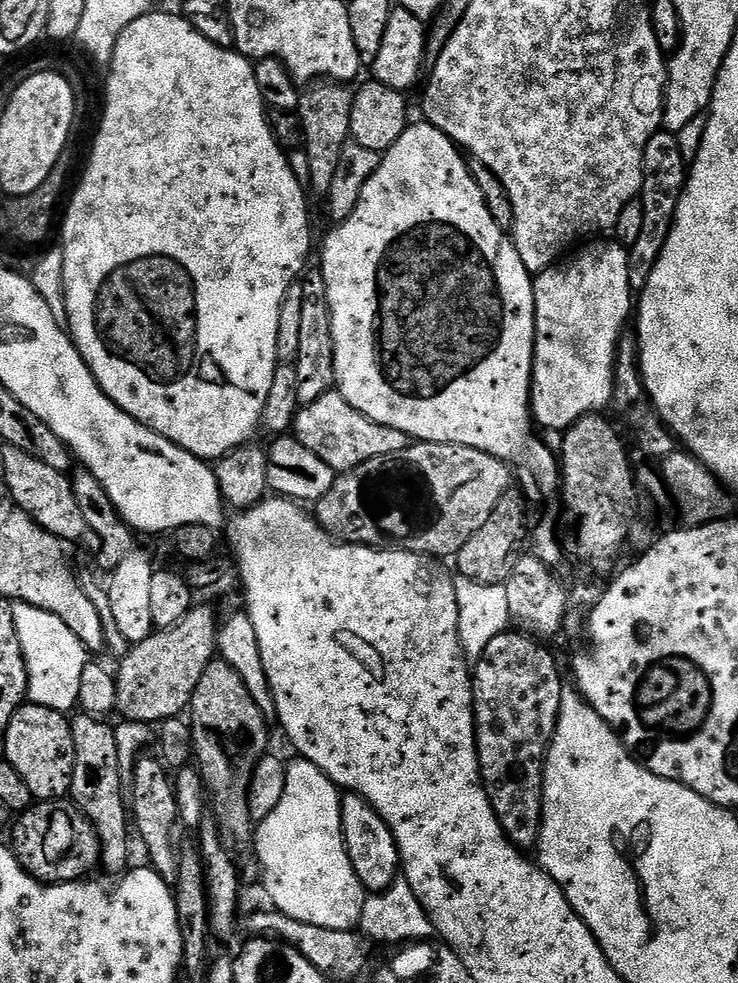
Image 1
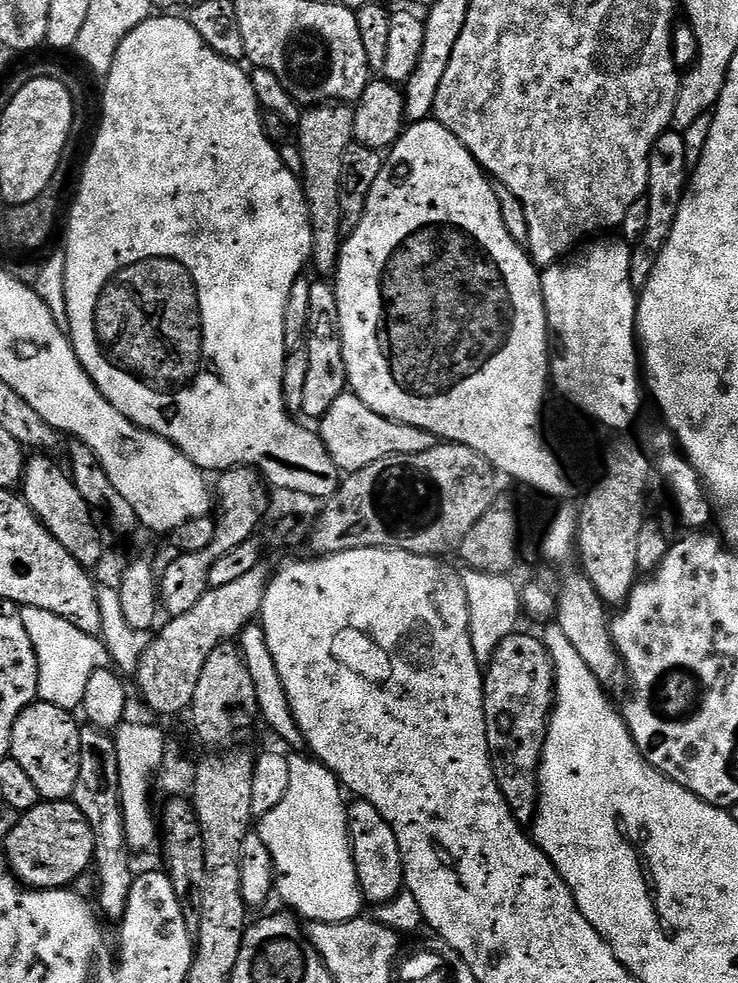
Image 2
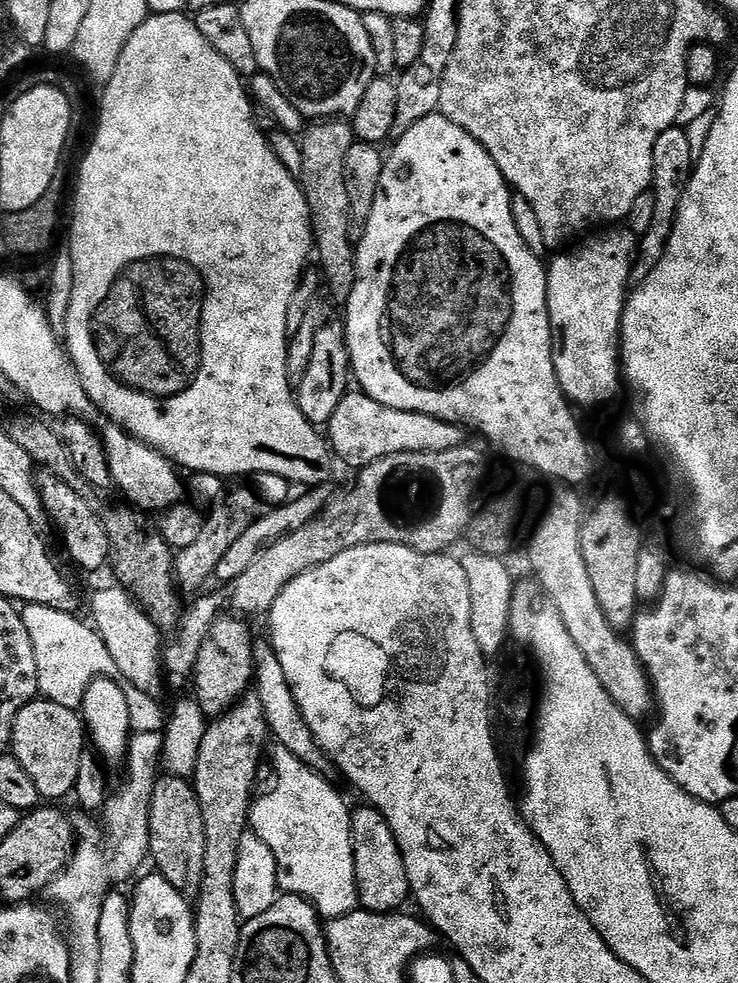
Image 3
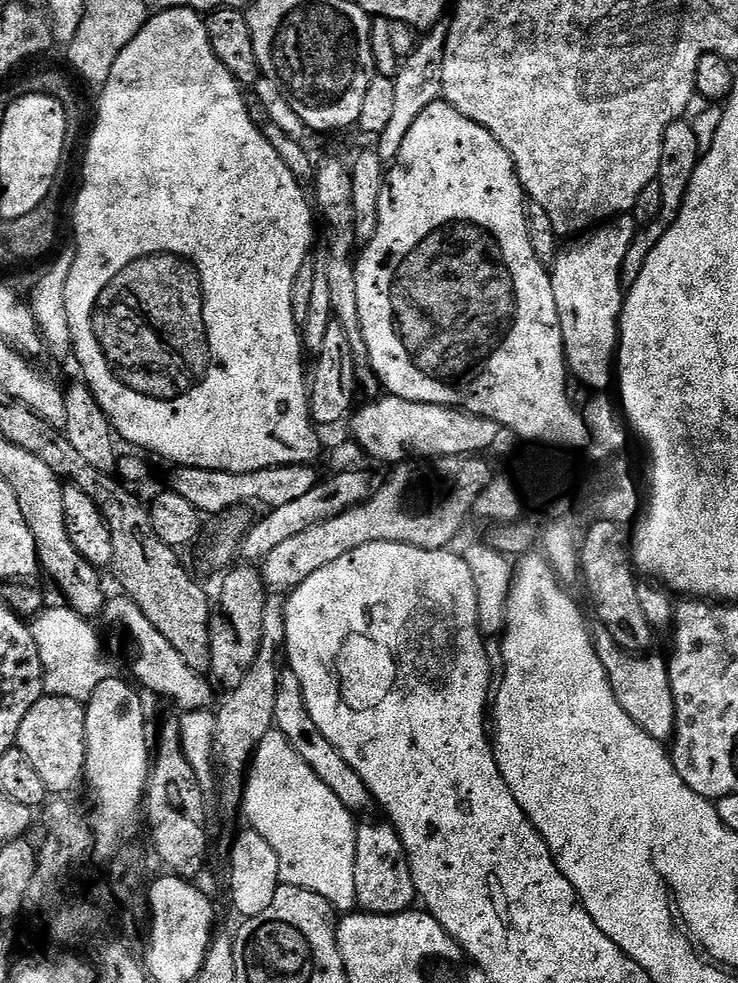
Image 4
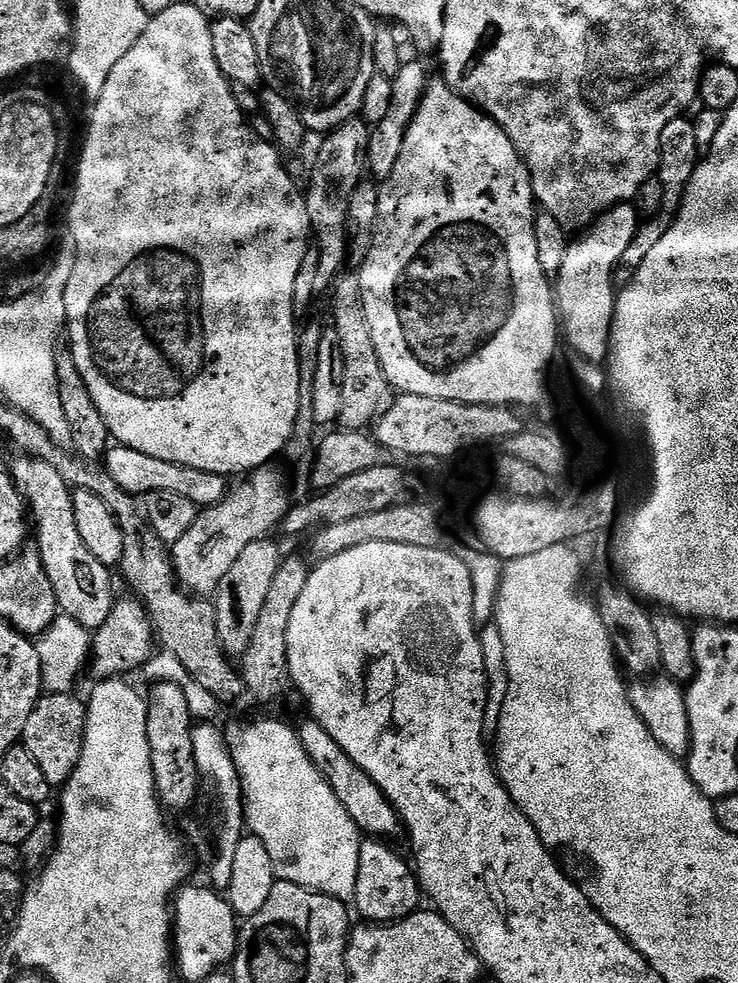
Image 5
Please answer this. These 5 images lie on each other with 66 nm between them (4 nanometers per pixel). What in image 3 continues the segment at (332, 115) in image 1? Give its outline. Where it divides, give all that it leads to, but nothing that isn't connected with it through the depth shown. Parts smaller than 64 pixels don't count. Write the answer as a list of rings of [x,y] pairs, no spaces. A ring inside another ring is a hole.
[[[324,118],[305,127],[300,140],[302,162],[298,165],[298,179],[312,219],[314,252],[320,255],[319,271],[323,283],[340,302],[347,301],[356,280],[354,267],[354,225],[350,194],[346,190],[346,154],[354,143],[351,123],[344,118]]]

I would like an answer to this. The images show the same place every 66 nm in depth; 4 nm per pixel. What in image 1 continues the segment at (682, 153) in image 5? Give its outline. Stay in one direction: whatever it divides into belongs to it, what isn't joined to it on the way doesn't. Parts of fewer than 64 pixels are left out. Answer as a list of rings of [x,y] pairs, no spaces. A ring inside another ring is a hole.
[[[667,130],[656,132],[650,138],[650,142],[646,142],[646,150],[644,151],[644,184],[640,188],[638,199],[642,202],[642,230],[638,233],[638,242],[634,242],[628,248],[628,269],[630,270],[630,286],[633,290],[642,290],[646,286],[646,282],[650,278],[650,274],[654,270],[654,266],[658,262],[658,258],[662,254],[662,246],[666,246],[666,238],[672,229],[672,223],[676,217],[678,210],[678,202],[684,193],[684,185],[688,183],[688,174],[690,164],[684,160],[682,149],[679,145],[677,133]]]

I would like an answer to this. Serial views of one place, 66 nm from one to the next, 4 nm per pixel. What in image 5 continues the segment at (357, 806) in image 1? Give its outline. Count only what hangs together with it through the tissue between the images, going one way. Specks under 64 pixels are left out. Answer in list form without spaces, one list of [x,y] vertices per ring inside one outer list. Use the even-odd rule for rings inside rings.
[[[368,838],[360,845],[358,882],[354,886],[354,908],[356,907],[360,911],[359,919],[364,922],[393,924],[396,920],[405,920],[407,916],[413,916],[421,907],[422,889],[420,881],[416,879],[413,865],[407,859],[404,861],[388,844],[391,843],[380,838]]]

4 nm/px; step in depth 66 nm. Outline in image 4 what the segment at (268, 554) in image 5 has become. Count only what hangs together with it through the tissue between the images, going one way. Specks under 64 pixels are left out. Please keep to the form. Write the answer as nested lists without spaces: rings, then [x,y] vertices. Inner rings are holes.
[[[244,566],[248,568],[233,567],[228,577],[220,584],[220,601],[215,601],[214,611],[208,621],[208,641],[210,642],[209,656],[210,676],[217,685],[221,684],[221,689],[231,690],[237,688],[246,678],[246,670],[254,666],[254,658],[260,652],[260,639],[262,638],[262,614],[264,613],[264,602],[266,599],[266,589],[264,577],[261,569],[256,566]]]

